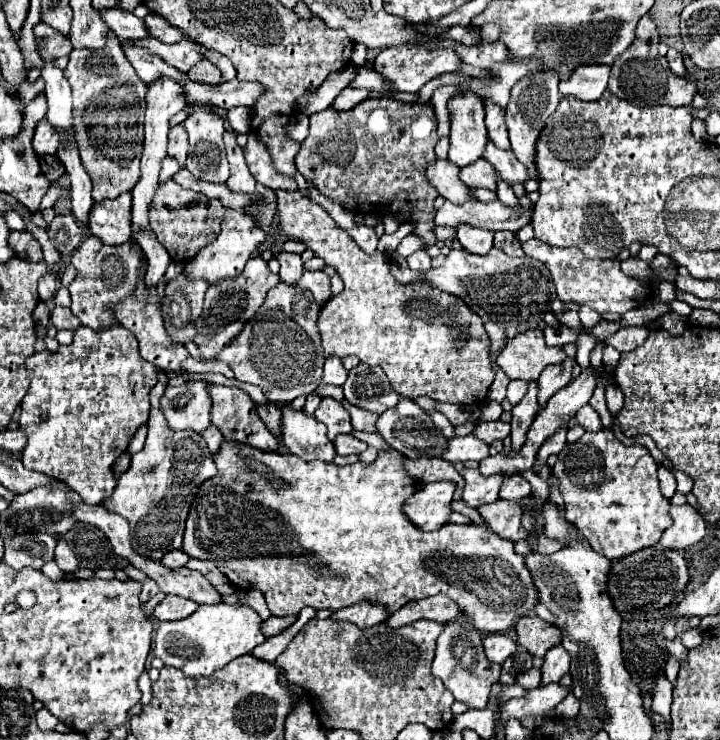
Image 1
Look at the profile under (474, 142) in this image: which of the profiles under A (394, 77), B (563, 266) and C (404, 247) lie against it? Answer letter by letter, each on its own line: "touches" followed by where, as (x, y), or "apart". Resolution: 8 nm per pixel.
A: apart
B: apart
C: apart

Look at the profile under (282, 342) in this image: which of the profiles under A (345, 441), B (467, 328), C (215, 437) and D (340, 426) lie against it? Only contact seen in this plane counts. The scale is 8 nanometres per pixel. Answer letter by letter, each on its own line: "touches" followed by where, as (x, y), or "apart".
A: apart
B: touches (319, 332)
C: apart
D: apart

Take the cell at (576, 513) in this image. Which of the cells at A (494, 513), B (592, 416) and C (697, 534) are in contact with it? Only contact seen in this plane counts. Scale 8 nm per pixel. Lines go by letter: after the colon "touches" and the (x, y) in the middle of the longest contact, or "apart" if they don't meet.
A: apart
B: touches (594, 431)
C: touches (668, 527)

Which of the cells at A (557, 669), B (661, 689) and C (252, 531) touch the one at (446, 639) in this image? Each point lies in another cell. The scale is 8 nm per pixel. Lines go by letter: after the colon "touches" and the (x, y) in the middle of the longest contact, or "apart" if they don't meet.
A: apart
B: apart
C: touches (471, 625)

